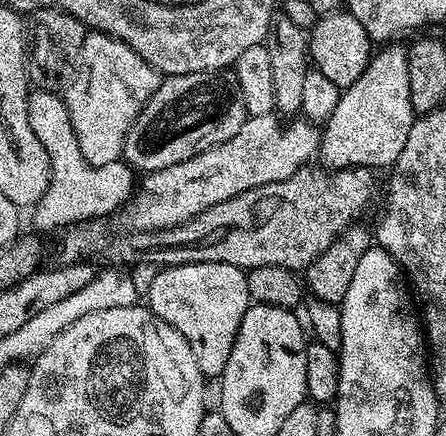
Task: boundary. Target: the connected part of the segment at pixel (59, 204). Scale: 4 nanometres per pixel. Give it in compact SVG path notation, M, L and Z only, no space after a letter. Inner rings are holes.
M33 89L28 96L28 115L34 136L46 148L50 156L52 171L46 192L31 207L32 222L40 230L56 230L59 226L72 228L77 224L88 224L91 218L104 218L121 209L133 197L132 177L134 171L123 161L111 162L105 166L92 166L78 148L78 136L70 124L68 109L63 97L50 90Z

